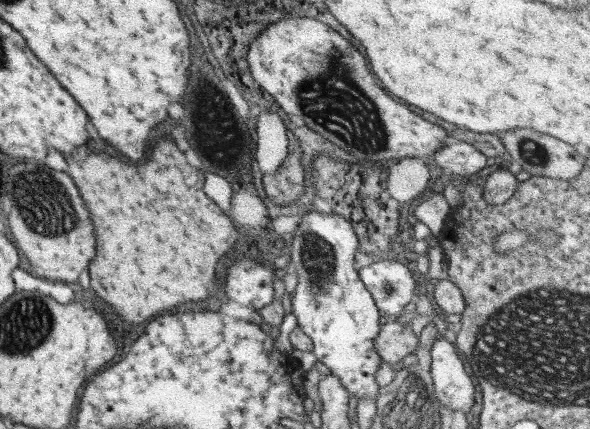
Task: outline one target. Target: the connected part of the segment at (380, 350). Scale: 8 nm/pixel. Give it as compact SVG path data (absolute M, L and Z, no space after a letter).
M387 321L380 325L372 343L380 359L391 366L418 348L418 338L413 335L411 328L403 327L397 321Z

